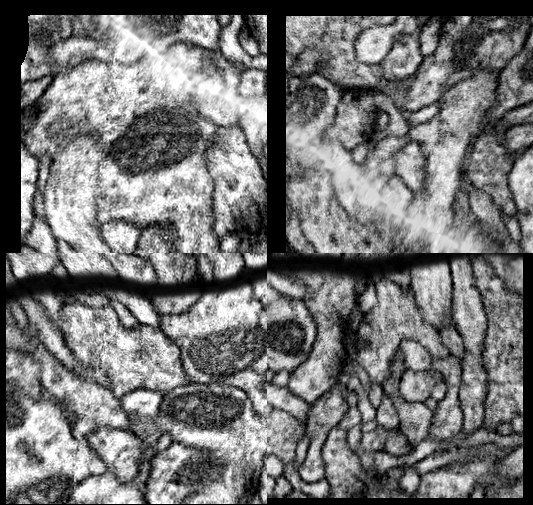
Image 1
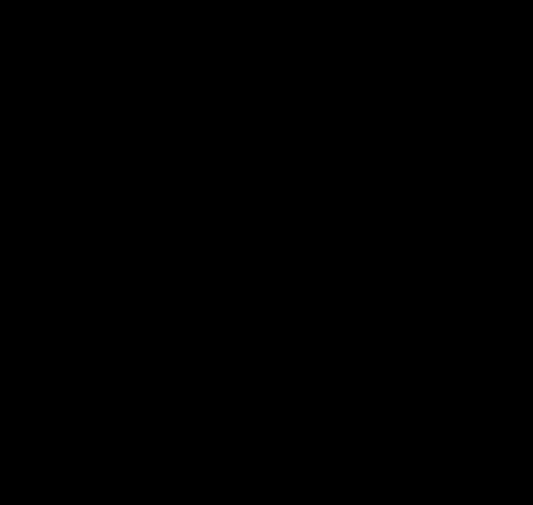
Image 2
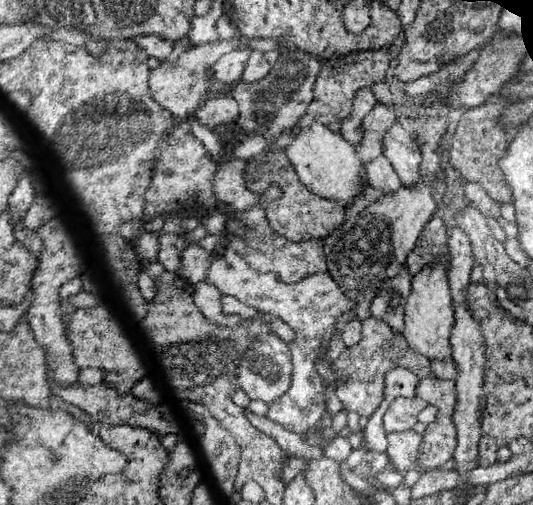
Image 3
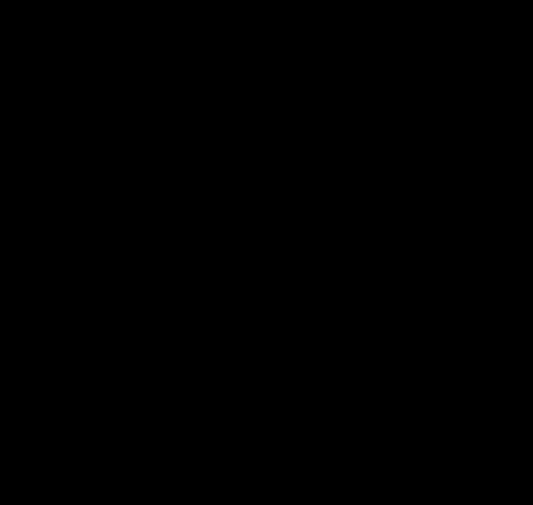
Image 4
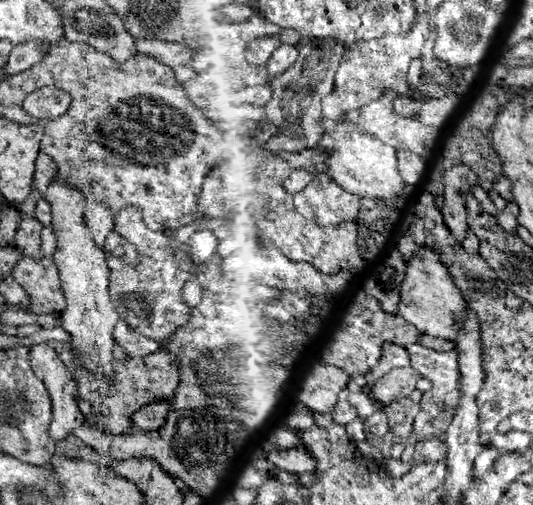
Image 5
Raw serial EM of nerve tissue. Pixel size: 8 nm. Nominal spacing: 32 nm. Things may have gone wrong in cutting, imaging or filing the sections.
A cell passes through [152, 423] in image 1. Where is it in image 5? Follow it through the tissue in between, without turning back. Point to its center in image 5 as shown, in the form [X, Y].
[150, 418]

